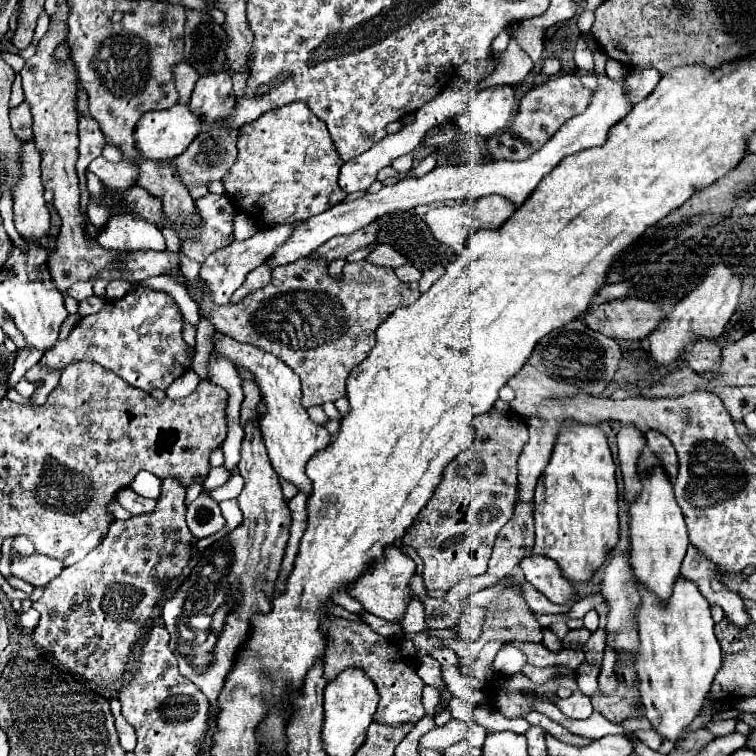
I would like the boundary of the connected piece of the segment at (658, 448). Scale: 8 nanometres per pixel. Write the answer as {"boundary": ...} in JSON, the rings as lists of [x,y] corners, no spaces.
{"boundary":[[[647,431],[645,437],[647,437],[649,449],[651,449],[653,455],[661,461],[665,473],[669,475],[669,479],[671,479],[671,483],[673,483],[675,477],[677,477],[677,467],[679,467],[679,465],[677,465],[675,447],[673,447],[671,441],[669,441],[665,435],[661,435],[659,431]]]}

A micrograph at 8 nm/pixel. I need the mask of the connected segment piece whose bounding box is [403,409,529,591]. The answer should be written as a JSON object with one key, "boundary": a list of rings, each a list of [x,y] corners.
{"boundary":[[[491,409],[489,413],[483,413],[483,415],[475,417],[475,437],[473,437],[473,445],[471,445],[469,449],[465,449],[463,453],[459,453],[459,455],[447,465],[447,469],[445,469],[445,473],[443,473],[443,481],[441,481],[441,485],[437,487],[435,495],[433,495],[431,501],[425,505],[425,509],[419,513],[419,517],[417,517],[417,521],[411,525],[409,533],[403,537],[403,545],[413,547],[413,549],[419,553],[419,557],[423,559],[423,563],[425,563],[423,581],[425,581],[425,587],[427,587],[427,589],[443,589],[431,591],[449,591],[449,589],[451,589],[455,583],[459,583],[461,579],[477,577],[477,575],[483,575],[483,573],[487,571],[487,563],[489,563],[489,557],[491,557],[493,541],[495,541],[499,529],[513,517],[513,509],[515,509],[515,503],[517,503],[517,459],[519,459],[519,453],[521,453],[521,449],[525,447],[527,439],[529,439],[529,429],[527,429],[525,421],[523,421],[517,413],[513,413],[513,411],[509,411],[509,413],[499,413],[497,409]]]}

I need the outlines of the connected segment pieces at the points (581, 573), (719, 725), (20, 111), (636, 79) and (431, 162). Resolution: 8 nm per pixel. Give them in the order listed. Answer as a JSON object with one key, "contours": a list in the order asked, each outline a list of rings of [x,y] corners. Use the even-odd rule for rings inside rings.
{"contours":[[[[563,421],[561,433],[551,455],[547,469],[543,471],[543,487],[535,489],[535,555],[551,557],[561,565],[563,575],[569,581],[589,581],[597,567],[605,561],[609,549],[615,547],[619,539],[619,519],[617,519],[617,481],[615,463],[607,443],[607,435],[597,425],[581,425],[579,421]]],[[[727,719],[727,721],[711,721],[707,725],[711,729],[711,733],[715,733],[717,737],[723,737],[727,733],[733,733],[735,729],[735,719]]],[[[23,101],[19,107],[9,111],[9,119],[11,119],[11,129],[13,133],[23,139],[23,141],[33,141],[33,131],[31,131],[31,113],[29,113],[29,105]]],[[[641,69],[641,71],[633,71],[627,79],[625,79],[625,87],[627,87],[627,95],[631,105],[637,105],[639,101],[643,101],[649,93],[653,93],[653,89],[657,87],[661,75],[655,69]]],[[[430,155],[423,159],[417,167],[409,171],[409,174],[415,177],[422,177],[431,171],[436,166],[436,163],[436,157],[434,155]]]]}

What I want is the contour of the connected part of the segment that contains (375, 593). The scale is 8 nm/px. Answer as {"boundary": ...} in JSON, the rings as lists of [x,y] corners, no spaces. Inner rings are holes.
{"boundary":[[[389,545],[385,549],[385,557],[381,561],[377,561],[367,573],[363,573],[359,577],[359,581],[355,581],[347,593],[351,597],[355,597],[357,601],[361,601],[365,611],[369,611],[385,621],[401,623],[401,619],[405,617],[405,609],[413,597],[413,593],[409,589],[413,575],[415,575],[415,563],[399,547]]]}

